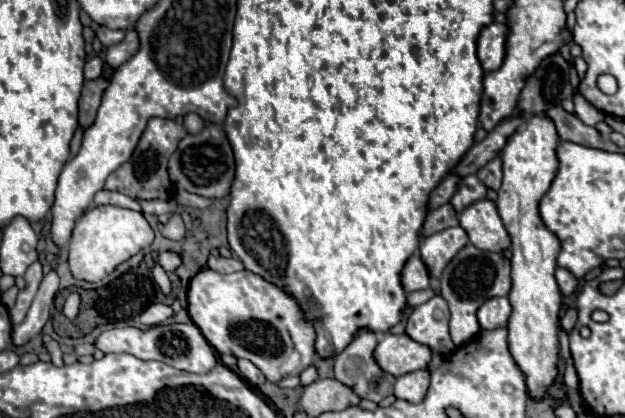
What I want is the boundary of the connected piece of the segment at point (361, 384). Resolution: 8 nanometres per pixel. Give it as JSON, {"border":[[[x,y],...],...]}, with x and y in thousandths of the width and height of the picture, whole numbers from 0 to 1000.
{"border":[[[578,789],[571,809],[536,856],[536,904],[558,919],[578,952],[610,962],[629,943],[632,900],[610,885],[600,861],[600,828],[606,809]]]}

